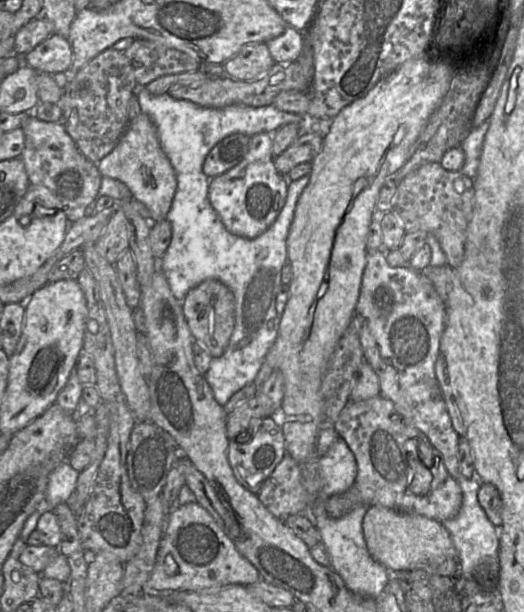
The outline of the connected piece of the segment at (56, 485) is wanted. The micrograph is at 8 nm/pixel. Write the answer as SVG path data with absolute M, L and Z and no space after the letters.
M67 460L50 472L45 493L45 501L49 510L53 510L57 505L71 498L78 476L79 471L72 468Z

